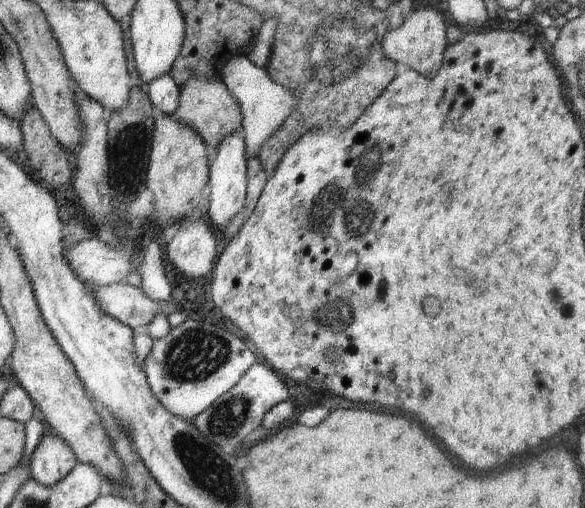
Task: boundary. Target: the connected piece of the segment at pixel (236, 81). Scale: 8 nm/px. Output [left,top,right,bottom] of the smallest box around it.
[221,55,298,160]

